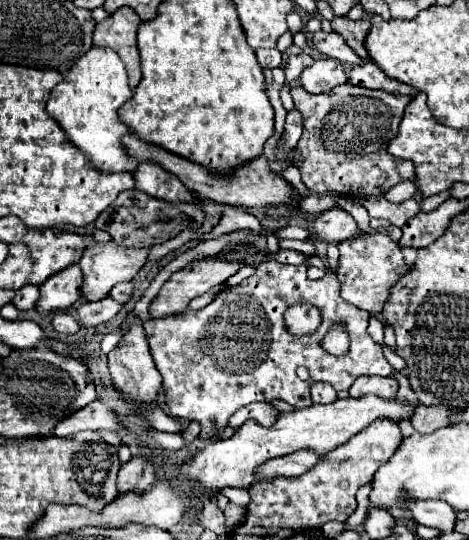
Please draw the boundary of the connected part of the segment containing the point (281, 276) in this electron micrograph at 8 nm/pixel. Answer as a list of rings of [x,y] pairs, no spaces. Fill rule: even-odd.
[[[263,260],[257,266],[257,272],[247,278],[245,282],[221,290],[211,304],[201,310],[187,310],[175,318],[149,318],[145,322],[145,332],[149,338],[149,348],[155,360],[157,370],[163,376],[163,392],[165,402],[169,406],[169,414],[183,420],[199,420],[203,432],[199,438],[209,438],[213,426],[227,426],[229,418],[241,406],[251,402],[269,402],[269,400],[285,400],[293,408],[305,408],[311,404],[309,396],[309,382],[297,376],[297,368],[305,366],[311,374],[311,380],[327,380],[333,384],[335,390],[349,390],[351,384],[361,374],[375,374],[375,376],[391,376],[393,366],[381,352],[381,346],[367,334],[367,320],[369,312],[363,312],[355,306],[347,306],[339,296],[339,280],[335,272],[327,272],[319,280],[307,278],[307,266],[289,266],[273,260]],[[309,302],[321,312],[321,326],[305,336],[293,336],[283,320],[283,314],[293,304]],[[333,322],[343,322],[351,336],[351,348],[345,356],[331,356],[323,352],[321,338],[325,336],[327,328]]]

